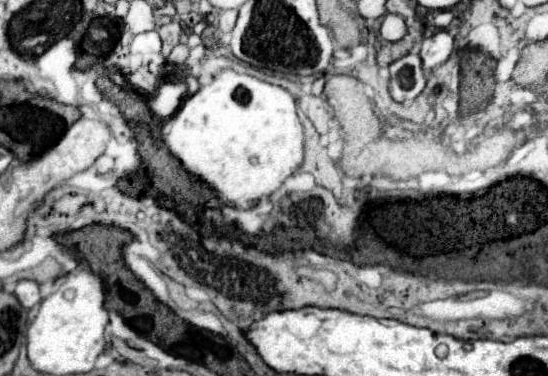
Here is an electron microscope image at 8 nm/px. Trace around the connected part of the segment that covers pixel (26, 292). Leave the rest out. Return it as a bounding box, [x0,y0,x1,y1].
[16,281,40,309]

